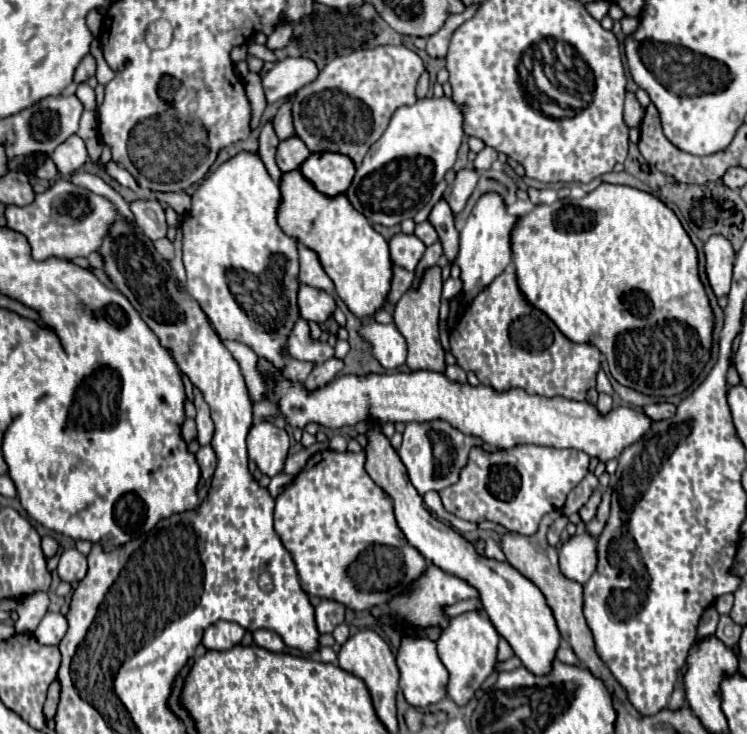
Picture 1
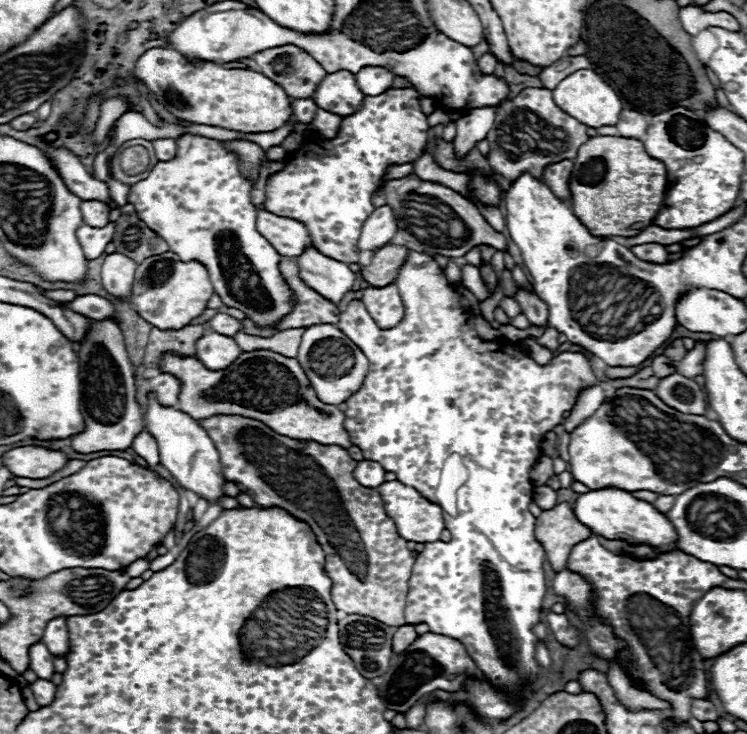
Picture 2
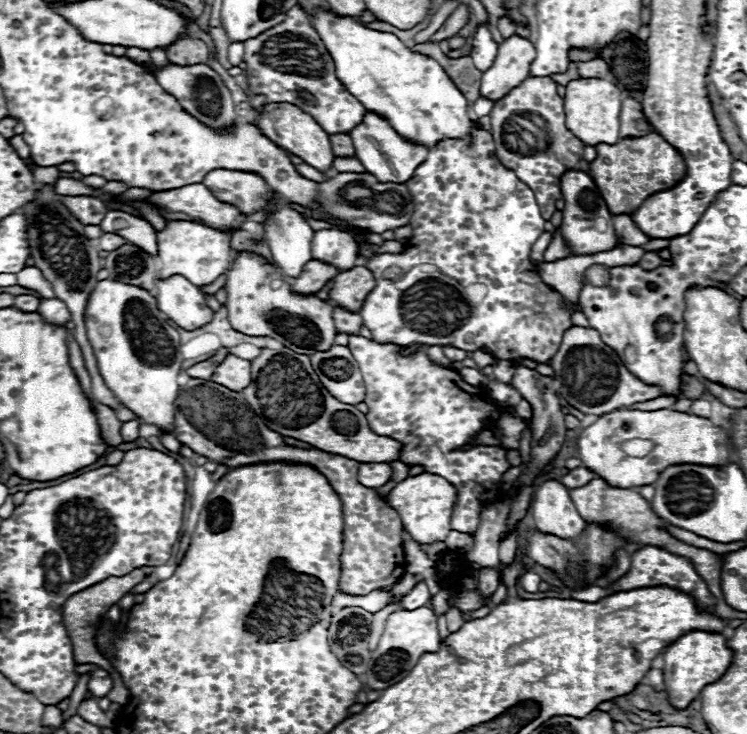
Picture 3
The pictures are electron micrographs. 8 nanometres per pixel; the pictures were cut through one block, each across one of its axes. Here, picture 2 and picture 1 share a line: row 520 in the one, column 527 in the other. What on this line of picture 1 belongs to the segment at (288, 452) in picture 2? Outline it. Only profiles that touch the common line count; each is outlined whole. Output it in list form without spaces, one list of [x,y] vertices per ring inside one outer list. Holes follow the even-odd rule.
[[[506,268],[476,300],[467,306],[449,336],[450,350],[460,368],[474,372],[484,386],[496,392],[508,392],[512,388],[522,388],[528,394],[538,396],[562,396],[568,400],[584,400],[586,392],[596,386],[596,374],[600,370],[600,352],[592,344],[570,342],[554,322],[540,310],[532,308],[518,290],[514,268]]]

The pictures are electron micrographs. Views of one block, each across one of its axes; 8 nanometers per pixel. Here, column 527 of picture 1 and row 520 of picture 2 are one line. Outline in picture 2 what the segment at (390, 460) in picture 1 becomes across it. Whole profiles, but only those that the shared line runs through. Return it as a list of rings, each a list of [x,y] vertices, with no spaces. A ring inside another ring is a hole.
[[[620,488],[590,490],[576,498],[576,502],[572,504],[572,510],[578,522],[582,522],[586,528],[590,528],[598,536],[604,536],[610,540],[626,540],[630,544],[650,544],[664,552],[676,550],[674,548],[676,532],[672,524],[668,522],[668,518],[660,514],[652,504],[634,498],[632,492],[626,492]]]

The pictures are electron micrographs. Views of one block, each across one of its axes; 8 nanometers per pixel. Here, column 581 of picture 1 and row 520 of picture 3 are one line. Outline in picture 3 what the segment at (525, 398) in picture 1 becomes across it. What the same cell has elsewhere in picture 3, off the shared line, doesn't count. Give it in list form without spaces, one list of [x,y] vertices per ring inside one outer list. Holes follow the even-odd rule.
[[[428,472],[404,478],[388,494],[388,504],[400,514],[404,530],[418,544],[428,544],[428,546],[446,540],[450,532],[450,518],[452,518],[454,502],[456,502],[456,488],[444,478],[436,474],[428,474]]]

